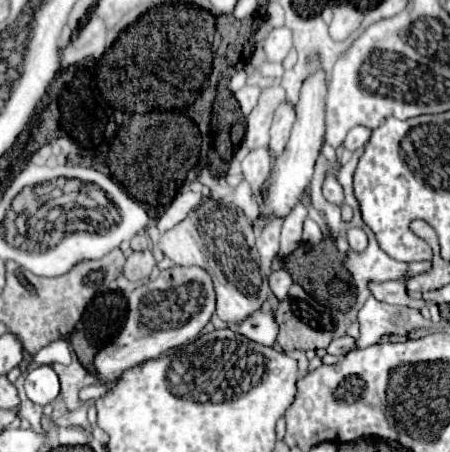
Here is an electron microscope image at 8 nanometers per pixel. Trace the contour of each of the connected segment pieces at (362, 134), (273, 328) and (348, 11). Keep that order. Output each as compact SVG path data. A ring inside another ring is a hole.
M354 126L348 132L346 140L344 140L344 148L348 148L348 150L354 152L354 150L362 148L368 142L368 138L370 138L370 128L366 128L366 126Z
M264 304L252 316L238 322L238 332L262 346L274 346L278 336L278 322L274 318L274 312L268 308L268 304Z
M341 2L332 8L333 19L330 24L330 34L334 40L346 40L350 34L360 26L362 12L356 8L350 8L350 3Z

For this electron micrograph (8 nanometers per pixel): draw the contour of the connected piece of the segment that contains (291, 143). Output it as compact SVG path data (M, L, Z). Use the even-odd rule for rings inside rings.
M320 68L312 74L308 74L308 78L304 80L304 84L300 88L300 98L294 108L296 120L292 126L290 140L288 140L282 156L276 158L274 170L262 188L262 194L266 196L262 212L266 216L270 216L270 214L282 216L282 218L288 216L288 212L294 208L294 204L300 200L304 188L312 180L314 164L316 164L316 158L318 158L322 142L324 142L324 106L326 106L326 74Z

